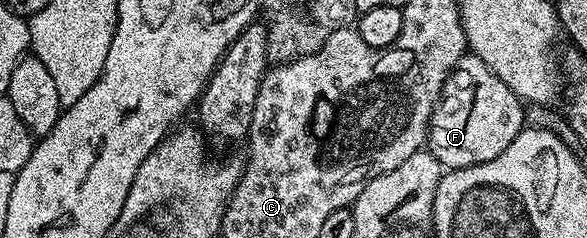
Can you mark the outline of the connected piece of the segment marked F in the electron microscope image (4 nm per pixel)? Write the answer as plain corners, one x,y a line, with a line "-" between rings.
464,56
448,75
438,102
434,104
430,131
426,134
428,152
447,170
488,163
488,159
496,159
496,155
520,135
525,119
522,100
505,83
500,83
479,57

